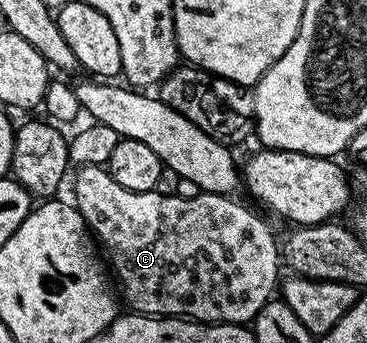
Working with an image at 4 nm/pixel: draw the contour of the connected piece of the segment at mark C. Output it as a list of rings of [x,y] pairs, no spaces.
[[[104,166],[83,167],[76,173],[77,180],[73,183],[76,209],[103,248],[112,274],[115,279],[117,274],[121,282],[120,294],[123,299],[125,294],[136,314],[249,325],[259,309],[274,298],[279,287],[277,266],[280,268],[283,263],[279,239],[251,208],[236,203],[235,198],[229,195],[202,193],[184,199],[175,193],[161,195],[160,190],[135,193],[131,189],[123,189],[123,185],[110,177]]]

